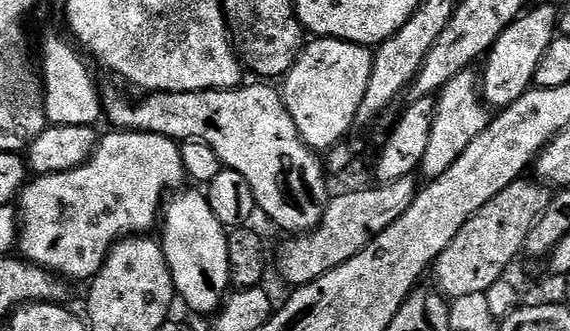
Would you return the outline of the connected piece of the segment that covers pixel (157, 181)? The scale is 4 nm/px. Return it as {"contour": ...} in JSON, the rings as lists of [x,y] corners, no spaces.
{"contour":[[[119,129],[117,132],[110,133],[114,134],[108,135],[107,138],[105,135],[94,150],[94,155],[80,168],[72,168],[68,172],[60,172],[59,174],[43,174],[27,181],[26,189],[20,195],[20,203],[22,202],[22,206],[20,205],[20,254],[25,261],[33,262],[35,266],[43,266],[46,270],[51,270],[54,274],[67,280],[75,280],[74,278],[92,280],[102,270],[102,266],[106,263],[106,257],[110,255],[111,248],[117,242],[131,236],[145,235],[150,232],[154,225],[154,229],[159,225],[160,211],[163,209],[164,199],[171,192],[177,191],[187,181],[181,145],[175,139],[165,138],[159,134],[149,134],[143,130]]]}

